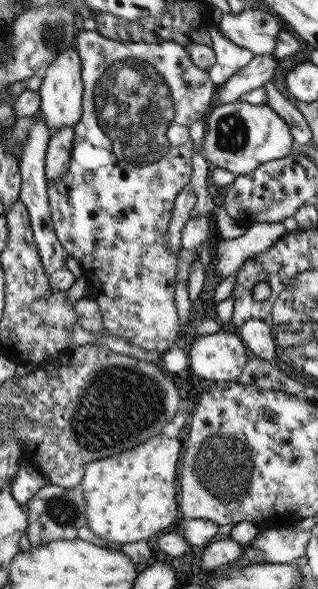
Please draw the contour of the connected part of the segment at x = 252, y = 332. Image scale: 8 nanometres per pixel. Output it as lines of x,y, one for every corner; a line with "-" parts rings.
249,319
239,327
239,339
249,354
261,359
273,360
274,339
271,339
269,326
259,319

